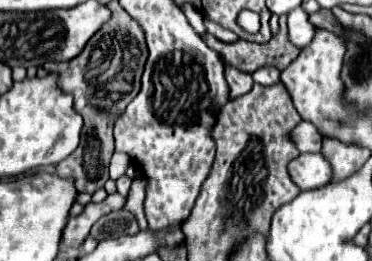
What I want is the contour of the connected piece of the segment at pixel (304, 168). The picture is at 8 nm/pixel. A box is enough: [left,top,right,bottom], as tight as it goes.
[288,154,332,190]

